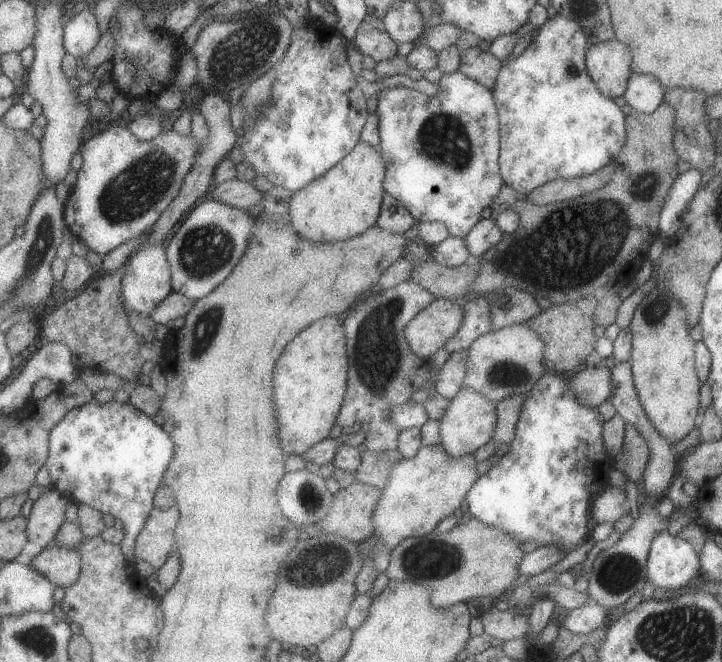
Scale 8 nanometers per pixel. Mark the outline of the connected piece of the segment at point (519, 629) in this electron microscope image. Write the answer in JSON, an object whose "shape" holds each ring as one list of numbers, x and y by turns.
{"shape":[[492,607,479,618,487,635,503,641,522,638,530,632,528,617,514,614,510,610,501,611,497,607]]}

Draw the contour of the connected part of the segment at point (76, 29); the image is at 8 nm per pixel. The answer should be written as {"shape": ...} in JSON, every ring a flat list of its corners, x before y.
{"shape":[[84,8,66,25,65,41,68,52,79,58,85,58,100,42,98,18,92,9]]}

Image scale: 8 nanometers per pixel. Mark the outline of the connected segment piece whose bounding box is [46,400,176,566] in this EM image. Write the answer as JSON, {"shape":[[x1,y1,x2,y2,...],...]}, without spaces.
{"shape":[[92,400,90,404,75,408,55,428,51,436,51,458,47,468,52,476,52,485,60,489,74,502,88,504,112,514,125,524,125,536,121,541,124,554,134,566,139,557,137,554,138,539,155,511,155,498,165,483,168,469,175,462,176,442,165,426,161,426,153,416,140,410,132,402,100,402]]}

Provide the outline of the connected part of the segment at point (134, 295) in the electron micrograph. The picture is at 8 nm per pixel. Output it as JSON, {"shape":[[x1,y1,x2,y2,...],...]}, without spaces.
{"shape":[[154,244,154,246,139,250,138,254,134,256,132,266,128,268,128,274,123,282,124,304,130,315,132,312,138,312,146,318,153,318,152,314,160,308,160,304,164,304,168,296,172,296,175,291,168,247,166,244]]}

